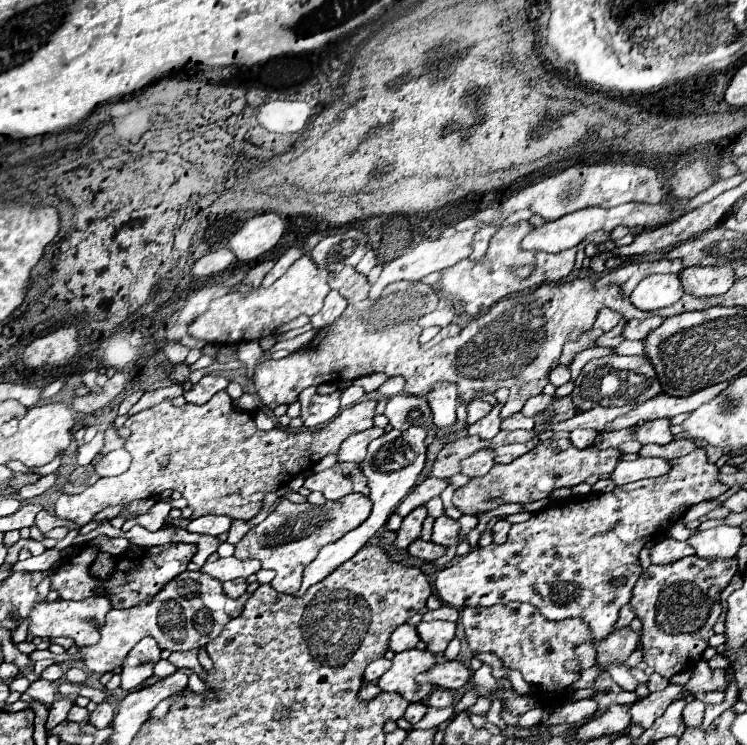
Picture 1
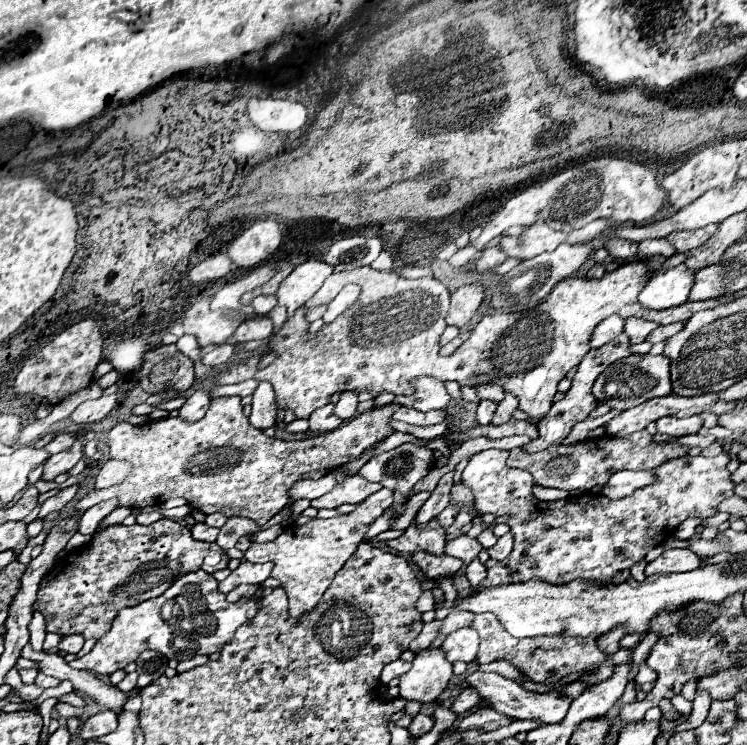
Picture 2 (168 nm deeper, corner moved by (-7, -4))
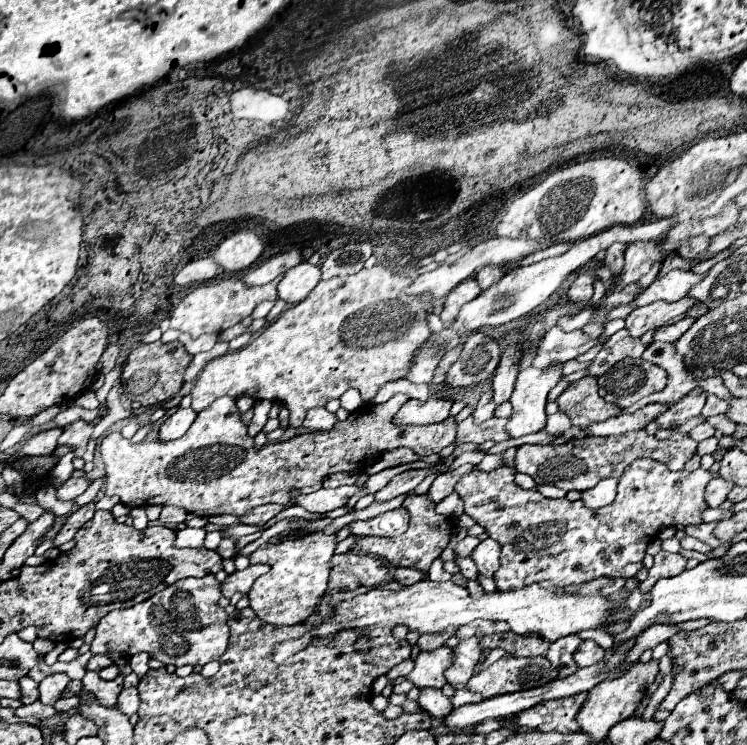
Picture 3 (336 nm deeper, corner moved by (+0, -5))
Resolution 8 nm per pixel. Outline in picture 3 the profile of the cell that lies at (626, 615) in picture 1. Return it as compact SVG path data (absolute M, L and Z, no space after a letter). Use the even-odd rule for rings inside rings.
M582 641L582 645L578 647L574 659L578 663L578 667L588 667L588 665L594 665L598 661L602 661L606 655L606 649L602 649L598 643L594 641Z

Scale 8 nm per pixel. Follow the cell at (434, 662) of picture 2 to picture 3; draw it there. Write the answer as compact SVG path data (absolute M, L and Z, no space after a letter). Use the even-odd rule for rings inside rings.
M450 647L422 651L416 657L416 665L414 665L412 673L406 675L406 681L414 683L418 689L422 689L422 687L442 689L446 683L444 669L448 669L450 665L452 665L452 649Z

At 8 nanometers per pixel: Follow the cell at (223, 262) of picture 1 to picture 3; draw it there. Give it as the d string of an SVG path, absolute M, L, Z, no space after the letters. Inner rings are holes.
M204 257L204 259L196 259L190 261L188 265L184 265L184 269L174 277L176 285L192 285L192 283L204 283L210 281L212 277L216 277L218 273L218 265L212 257Z

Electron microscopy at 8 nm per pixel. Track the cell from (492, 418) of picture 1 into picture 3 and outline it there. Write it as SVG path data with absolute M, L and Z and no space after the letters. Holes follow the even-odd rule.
M510 345L504 349L500 365L492 377L492 401L496 405L502 405L512 395L514 383L516 383L516 361L520 359L520 345Z

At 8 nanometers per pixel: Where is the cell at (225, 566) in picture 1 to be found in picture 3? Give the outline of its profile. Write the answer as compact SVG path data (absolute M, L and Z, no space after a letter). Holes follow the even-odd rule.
M250 565L250 567L242 569L242 571L234 571L232 575L228 575L228 577L222 581L222 595L224 595L224 597L232 597L236 591L248 593L250 587L252 587L252 583L254 583L260 575L264 575L264 573L268 573L268 571L270 571L268 565Z

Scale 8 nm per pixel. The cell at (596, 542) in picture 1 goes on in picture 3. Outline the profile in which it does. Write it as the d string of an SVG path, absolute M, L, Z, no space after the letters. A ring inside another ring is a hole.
M636 459L620 477L616 499L606 507L588 509L586 505L582 505L582 501L548 499L538 491L524 491L514 481L514 469L500 465L494 471L480 471L478 467L474 467L472 473L464 475L456 483L456 493L464 501L466 515L486 527L486 533L502 545L500 567L494 573L498 589L520 589L530 583L552 588L560 587L560 583L584 583L604 575L634 577L642 569L646 547L658 537L662 527L686 527L702 523L702 511L708 509L708 503L704 501L704 489L712 477L712 471L704 471L702 467L696 471L670 471L664 463L656 463L654 459Z

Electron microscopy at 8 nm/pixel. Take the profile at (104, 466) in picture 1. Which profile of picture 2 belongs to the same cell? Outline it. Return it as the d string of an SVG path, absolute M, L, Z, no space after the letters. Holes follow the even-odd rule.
M109 460L103 464L101 472L95 478L95 488L109 488L113 484L123 482L123 476L127 476L127 472L131 470L131 464L121 462L121 460Z

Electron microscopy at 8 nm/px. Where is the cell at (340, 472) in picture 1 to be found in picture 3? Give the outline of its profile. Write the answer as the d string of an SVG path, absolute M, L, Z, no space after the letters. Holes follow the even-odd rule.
M338 487L338 489L318 489L316 493L310 493L310 495L300 495L296 499L298 505L302 505L306 511L312 511L312 513L328 513L332 509L338 509L338 507L344 507L346 501L358 493L360 487Z

